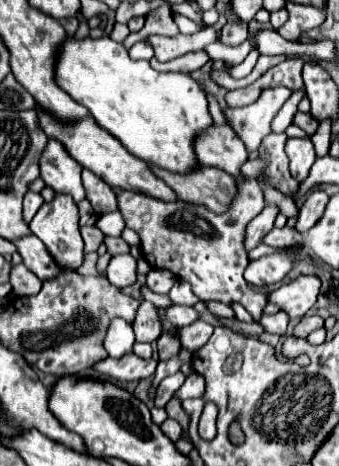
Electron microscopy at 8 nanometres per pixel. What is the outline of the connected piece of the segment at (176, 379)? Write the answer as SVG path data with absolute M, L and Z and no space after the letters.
M181 372L173 374L173 376L167 376L159 386L157 386L157 392L155 392L155 404L157 406L165 406L167 400L175 394L175 390L185 382L185 376Z

